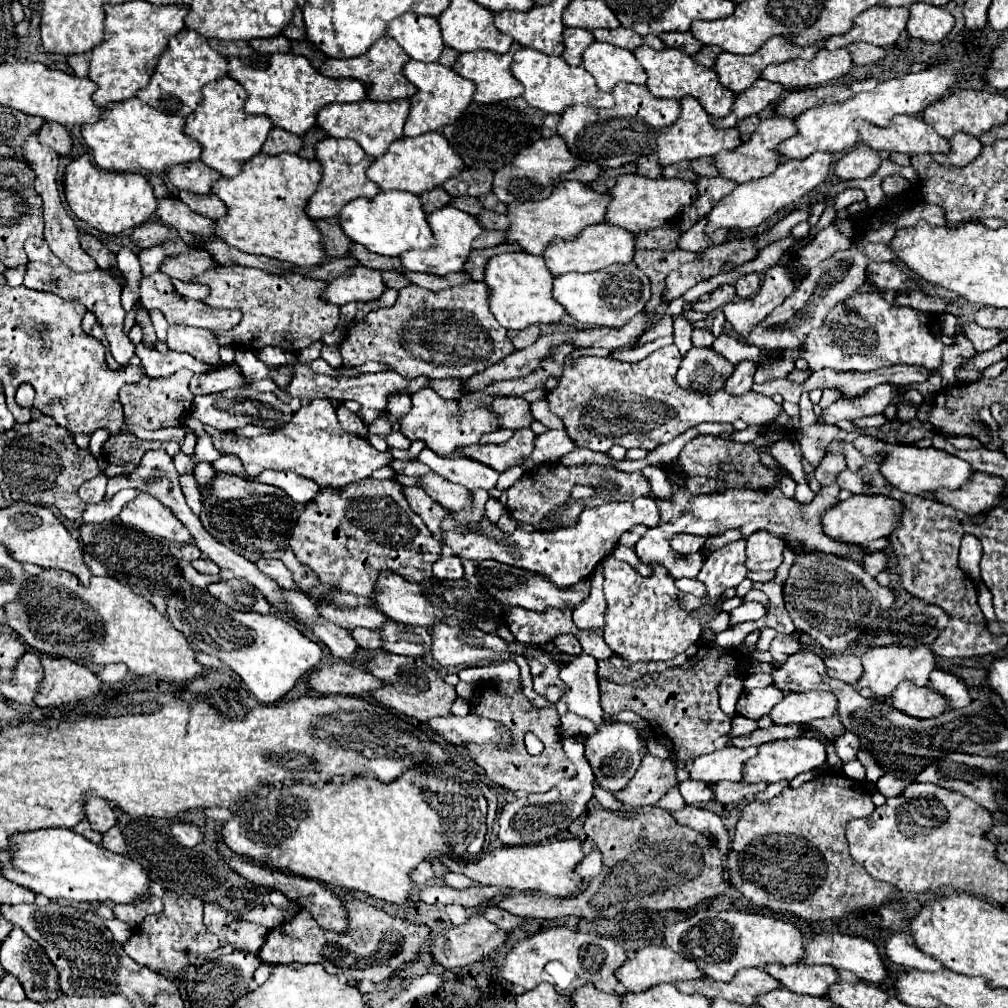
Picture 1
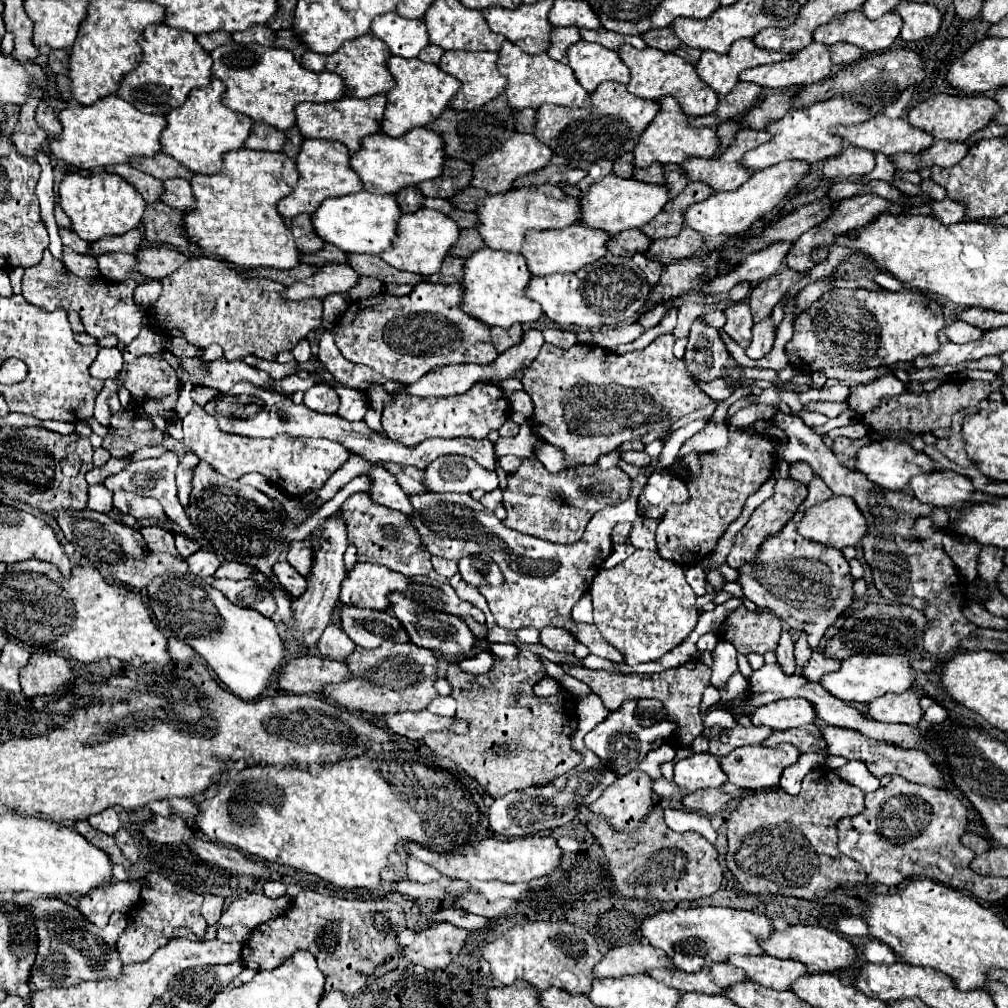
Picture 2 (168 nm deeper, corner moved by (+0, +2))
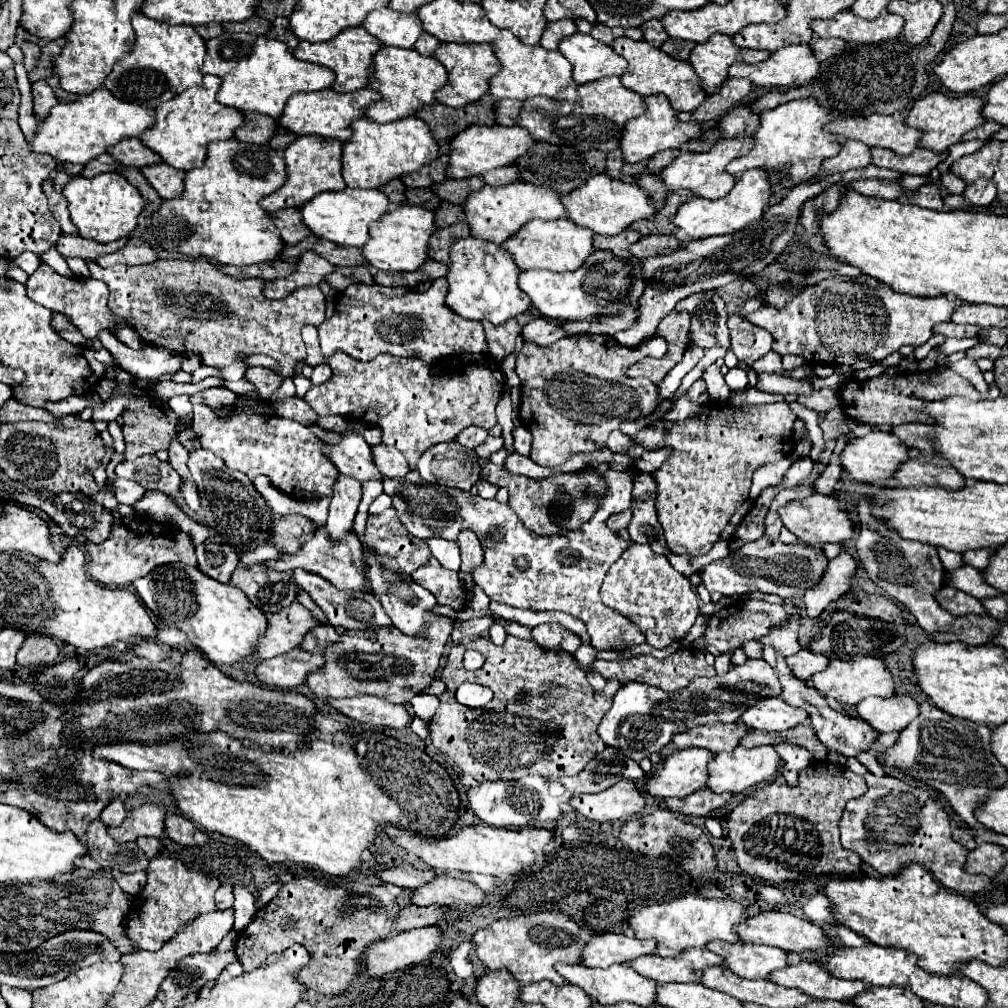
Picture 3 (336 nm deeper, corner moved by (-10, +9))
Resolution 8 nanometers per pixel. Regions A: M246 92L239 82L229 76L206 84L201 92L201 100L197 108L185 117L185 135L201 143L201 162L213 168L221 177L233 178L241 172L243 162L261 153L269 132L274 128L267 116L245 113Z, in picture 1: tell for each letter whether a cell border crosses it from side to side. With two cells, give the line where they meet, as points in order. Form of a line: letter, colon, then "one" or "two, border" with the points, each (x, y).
A: one

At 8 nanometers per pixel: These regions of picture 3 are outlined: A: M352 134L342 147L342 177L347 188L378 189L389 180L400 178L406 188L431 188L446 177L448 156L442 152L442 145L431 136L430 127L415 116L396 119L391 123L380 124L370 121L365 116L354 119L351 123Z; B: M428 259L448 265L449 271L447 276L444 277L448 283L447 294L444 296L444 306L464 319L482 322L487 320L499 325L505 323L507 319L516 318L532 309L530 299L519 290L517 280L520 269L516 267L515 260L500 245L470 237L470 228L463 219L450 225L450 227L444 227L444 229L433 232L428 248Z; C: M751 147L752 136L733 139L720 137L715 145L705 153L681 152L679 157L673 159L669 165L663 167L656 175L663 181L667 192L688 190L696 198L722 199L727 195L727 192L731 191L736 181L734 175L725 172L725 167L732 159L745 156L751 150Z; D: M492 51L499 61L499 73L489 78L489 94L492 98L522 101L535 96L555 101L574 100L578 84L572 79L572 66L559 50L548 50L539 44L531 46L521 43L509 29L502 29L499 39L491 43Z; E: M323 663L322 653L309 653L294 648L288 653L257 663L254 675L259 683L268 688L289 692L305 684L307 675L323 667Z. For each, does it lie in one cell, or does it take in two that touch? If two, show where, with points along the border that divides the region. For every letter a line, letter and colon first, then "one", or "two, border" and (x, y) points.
A: two, border (441, 151), (436, 158), (417, 170), (404, 174), (400, 178)
B: two, border (469, 236), (459, 238), (448, 249), (448, 265)
C: one
D: one
E: one

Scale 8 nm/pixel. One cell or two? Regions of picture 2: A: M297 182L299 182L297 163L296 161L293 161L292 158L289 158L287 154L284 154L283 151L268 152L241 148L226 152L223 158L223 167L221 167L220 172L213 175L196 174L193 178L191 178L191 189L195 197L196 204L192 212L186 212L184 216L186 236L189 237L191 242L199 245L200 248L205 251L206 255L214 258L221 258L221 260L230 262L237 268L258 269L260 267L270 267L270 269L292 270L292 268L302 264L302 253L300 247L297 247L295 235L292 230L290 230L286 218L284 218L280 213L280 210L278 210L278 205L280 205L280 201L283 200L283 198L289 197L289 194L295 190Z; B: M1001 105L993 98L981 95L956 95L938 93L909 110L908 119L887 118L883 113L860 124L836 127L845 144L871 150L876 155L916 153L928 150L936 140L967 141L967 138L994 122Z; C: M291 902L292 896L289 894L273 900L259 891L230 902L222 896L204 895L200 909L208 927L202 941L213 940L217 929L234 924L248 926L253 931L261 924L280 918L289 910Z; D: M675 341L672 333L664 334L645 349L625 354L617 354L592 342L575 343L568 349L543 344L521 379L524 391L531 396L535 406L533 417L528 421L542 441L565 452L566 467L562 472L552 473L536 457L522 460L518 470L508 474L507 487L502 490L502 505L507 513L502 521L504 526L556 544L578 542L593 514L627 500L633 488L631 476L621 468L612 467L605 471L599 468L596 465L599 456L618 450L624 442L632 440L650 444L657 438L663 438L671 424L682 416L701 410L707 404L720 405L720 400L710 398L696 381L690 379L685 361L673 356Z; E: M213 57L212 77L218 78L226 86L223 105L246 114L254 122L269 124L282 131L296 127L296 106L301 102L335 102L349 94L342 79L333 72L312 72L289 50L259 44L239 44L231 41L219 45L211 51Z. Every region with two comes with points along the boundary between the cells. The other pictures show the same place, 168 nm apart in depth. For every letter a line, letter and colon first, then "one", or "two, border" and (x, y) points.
A: one
B: two, border (908, 119), (912, 125), (924, 129), (934, 138)
C: two, border (227, 902), (217, 921), (208, 926)
D: two, border (595, 464), (576, 462), (566, 467)
E: one

